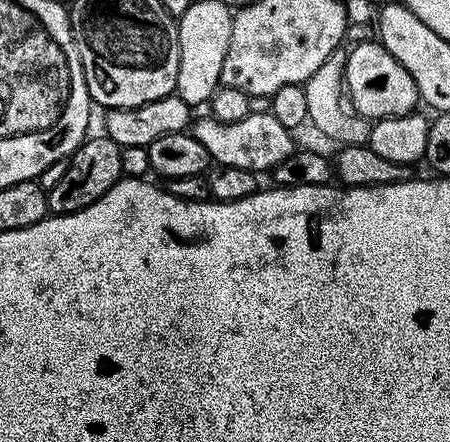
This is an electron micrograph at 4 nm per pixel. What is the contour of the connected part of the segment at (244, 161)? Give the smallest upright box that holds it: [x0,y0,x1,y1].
[192,110,296,174]

